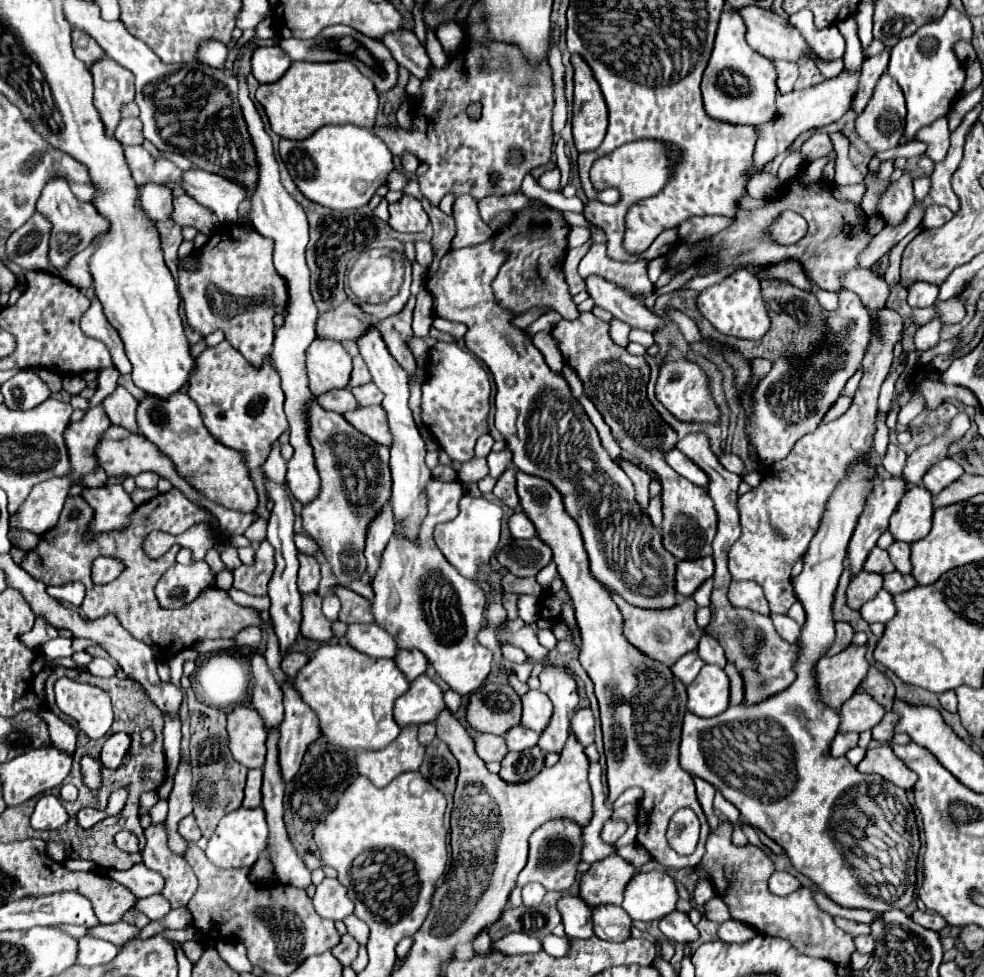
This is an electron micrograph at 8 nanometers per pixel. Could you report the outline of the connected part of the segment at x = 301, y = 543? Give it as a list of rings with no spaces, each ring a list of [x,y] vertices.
[[[295,535],[295,545],[297,545],[297,549],[301,551],[301,553],[305,553],[305,555],[311,555],[311,557],[315,557],[315,553],[319,551],[319,547],[313,543],[313,539],[309,539],[307,535]]]

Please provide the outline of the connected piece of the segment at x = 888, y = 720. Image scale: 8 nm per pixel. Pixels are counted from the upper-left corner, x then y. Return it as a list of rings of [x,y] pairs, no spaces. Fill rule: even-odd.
[[[887,711],[887,715],[883,717],[883,721],[877,727],[873,727],[873,739],[877,739],[877,741],[891,741],[893,735],[895,735],[893,731],[895,731],[897,721],[899,721],[897,713]]]

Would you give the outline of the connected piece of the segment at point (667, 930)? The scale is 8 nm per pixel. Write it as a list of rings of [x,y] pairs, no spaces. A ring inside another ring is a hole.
[[[673,911],[669,915],[665,915],[659,921],[659,929],[661,933],[671,939],[671,941],[679,941],[679,943],[691,943],[695,939],[699,939],[699,931],[697,927],[689,921],[687,913],[681,911]]]

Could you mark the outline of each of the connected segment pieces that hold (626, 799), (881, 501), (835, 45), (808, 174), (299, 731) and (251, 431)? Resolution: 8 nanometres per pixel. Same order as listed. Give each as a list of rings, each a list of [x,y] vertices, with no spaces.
[[[629,788],[618,797],[613,804],[613,807],[616,809],[628,803],[638,803],[642,796],[643,791],[640,788]]]
[[[899,477],[885,479],[879,487],[881,489],[873,489],[873,495],[867,497],[865,509],[849,541],[847,565],[851,569],[851,579],[863,571],[863,563],[869,551],[877,545],[877,539],[887,531],[889,517],[897,509],[905,493],[905,481]]]
[[[807,9],[791,15],[789,23],[801,31],[801,35],[809,41],[809,45],[815,49],[815,53],[821,59],[831,61],[831,59],[843,57],[845,39],[843,39],[843,35],[839,33],[839,29],[835,25],[831,25],[827,29],[817,29],[813,25],[813,13],[809,13]]]
[[[819,157],[819,159],[810,162],[805,166],[805,176],[803,178],[803,185],[807,187],[811,183],[818,181],[822,176],[822,171],[825,169],[825,165],[827,165],[827,157]]]
[[[287,677],[283,681],[285,693],[285,719],[279,725],[281,739],[279,739],[279,763],[285,781],[291,781],[297,773],[301,759],[307,747],[321,739],[321,729],[317,725],[317,715],[309,705],[301,701],[297,689],[293,689],[293,681]]]
[[[229,341],[207,347],[197,357],[197,365],[197,371],[189,379],[188,395],[197,403],[207,431],[221,445],[243,453],[259,499],[255,513],[268,520],[270,511],[267,509],[269,500],[265,491],[265,476],[259,467],[265,463],[271,443],[287,431],[287,417],[283,413],[285,395],[281,393],[279,373],[273,369],[269,357],[259,369],[249,365],[249,361],[245,361],[245,357],[229,345]]]

